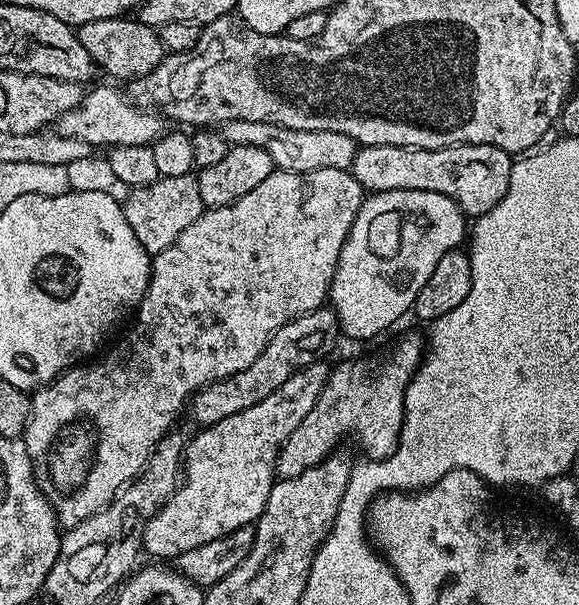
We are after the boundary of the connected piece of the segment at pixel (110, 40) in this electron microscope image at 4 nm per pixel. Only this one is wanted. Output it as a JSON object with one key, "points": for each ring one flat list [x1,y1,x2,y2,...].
{"points":[[136,17,119,19,103,19,102,21,86,21,75,28,78,41,86,45,86,53,95,61,97,68,116,79,131,81,149,75,164,60,166,54,159,30,147,27]]}

